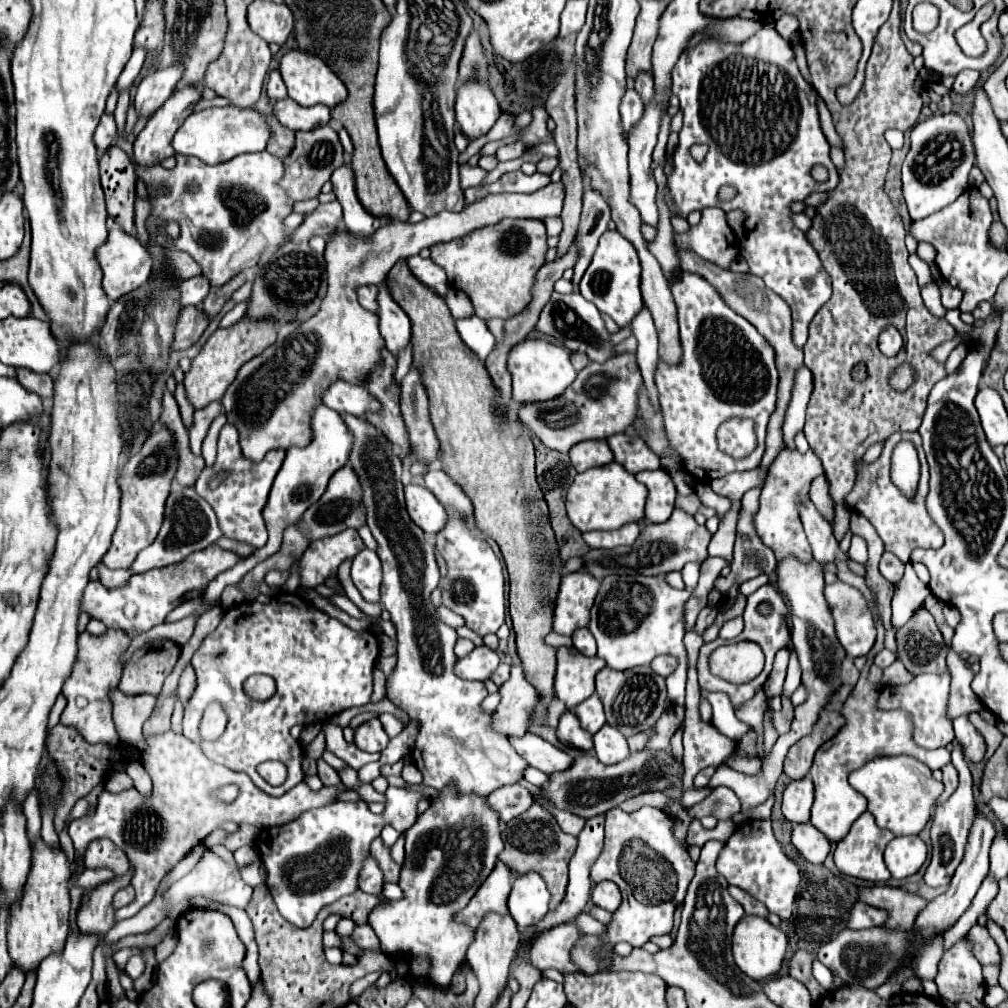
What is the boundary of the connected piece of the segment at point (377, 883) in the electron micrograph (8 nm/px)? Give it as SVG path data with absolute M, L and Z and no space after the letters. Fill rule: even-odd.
M368 853L362 861L362 873L358 875L358 887L364 893L380 897L382 895L382 885L384 885L384 873L382 873L378 861L374 861L374 857Z

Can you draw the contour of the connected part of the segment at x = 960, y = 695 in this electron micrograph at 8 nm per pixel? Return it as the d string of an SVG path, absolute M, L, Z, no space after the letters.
M940 625L940 633L944 641L948 643L948 669L952 673L952 691L946 707L946 717L954 719L956 715L968 715L972 711L978 711L982 703L976 699L974 691L970 689L970 683L974 679L974 671L964 665L960 655L954 655L954 649L950 647L950 641L954 637L954 629L948 625Z

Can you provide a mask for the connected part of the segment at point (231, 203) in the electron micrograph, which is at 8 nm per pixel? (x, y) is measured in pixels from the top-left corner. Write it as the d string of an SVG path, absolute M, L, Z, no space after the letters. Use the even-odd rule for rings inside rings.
M268 151L246 153L242 157L234 157L234 161L226 161L226 163L214 165L214 167L200 163L194 157L184 157L184 155L176 155L176 161L178 161L176 167L170 171L160 165L150 167L150 169L136 167L138 177L146 183L148 191L150 191L150 203L152 203L150 217L146 219L146 231L150 235L150 239L164 245L166 249L186 251L202 267L202 275L210 281L210 285L222 287L234 275L238 275L242 269L254 267L258 263L260 253L264 253L268 247L276 247L282 243L282 237L284 237L282 221L284 221L284 217L288 217L292 213L292 205L294 205L286 197L286 193L278 187L278 179L284 175L284 165L278 157L274 157ZM154 183L166 187L168 195L156 195L152 201ZM172 221L180 225L180 235L174 239L166 233L166 225Z

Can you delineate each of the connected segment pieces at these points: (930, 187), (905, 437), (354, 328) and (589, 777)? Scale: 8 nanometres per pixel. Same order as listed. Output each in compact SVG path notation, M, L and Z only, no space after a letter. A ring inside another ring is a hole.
M932 115L912 129L912 147L902 163L902 191L910 219L924 219L956 201L968 189L968 173L974 165L972 137L960 115Z
M894 433L884 443L884 451L878 457L878 461L870 463L870 465L864 465L862 461L858 463L858 479L856 479L854 489L846 497L846 505L852 511L862 513L876 527L878 535L884 541L884 547L906 563L910 559L910 553L916 547L938 549L944 543L942 531L938 529L938 525L934 525L934 521L930 521L930 515L926 513L926 493L928 493L928 463L926 463L926 457L924 457L920 435L918 433ZM900 441L912 441L914 447L918 449L918 457L920 457L920 481L918 481L916 495L912 499L908 499L890 479L892 451Z
M550 183L528 195L498 193L470 203L462 213L442 211L420 223L393 221L382 225L370 237L354 237L342 229L336 229L328 237L326 245L326 271L328 293L320 305L320 311L300 325L298 335L286 337L284 343L274 343L250 363L246 363L234 383L226 389L222 405L226 419L240 433L242 455L250 461L262 461L272 449L288 449L292 445L306 447L310 443L310 415L316 405L322 403L322 391L336 379L360 383L380 359L384 339L378 333L378 315L362 309L358 303L358 287L370 283L382 283L388 271L398 259L418 255L420 249L452 239L462 239L476 229L494 225L506 217L510 219L548 219L558 217L564 201L564 185Z
M638 751L616 765L602 765L592 755L580 755L566 771L550 775L548 781L542 785L542 791L546 793L550 805L554 805L556 809L566 809L582 819L590 819L596 815L604 815L606 811L618 807L624 799L634 797L638 793L664 791L664 785L674 783L678 775L680 767L674 761L674 757L666 751Z

